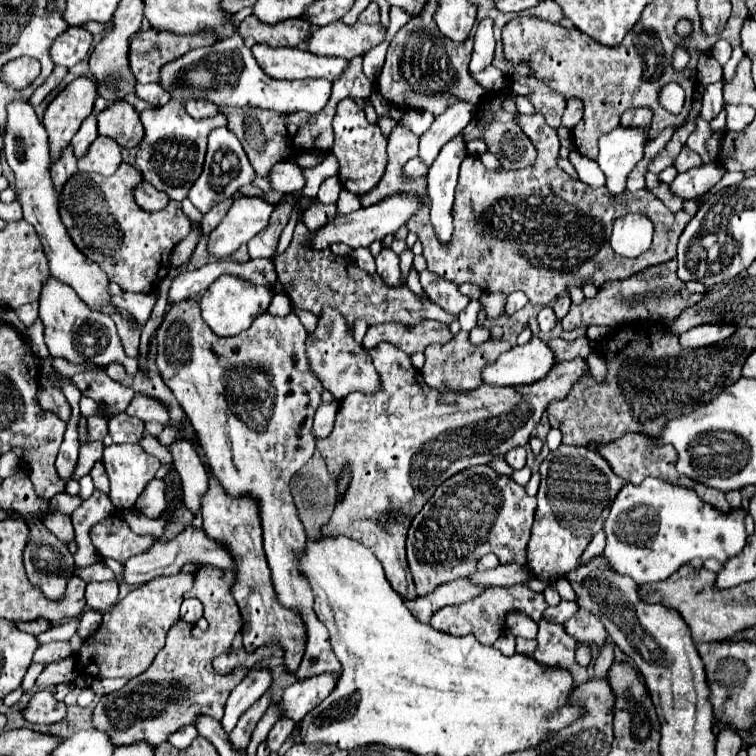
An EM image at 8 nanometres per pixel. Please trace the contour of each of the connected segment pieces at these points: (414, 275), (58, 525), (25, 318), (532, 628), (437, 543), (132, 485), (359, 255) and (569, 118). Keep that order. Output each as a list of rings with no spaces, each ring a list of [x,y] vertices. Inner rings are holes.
[[[414,265],[410,267],[410,273],[408,273],[406,285],[413,293],[418,295],[420,298],[426,296],[418,278],[418,271],[414,269]]]
[[[56,513],[48,519],[44,519],[44,525],[62,541],[62,543],[70,543],[74,539],[74,531],[72,531],[72,523],[70,523],[70,517],[62,515],[62,513]]]
[[[28,303],[28,305],[24,305],[24,307],[18,307],[18,309],[16,309],[16,315],[20,317],[20,321],[22,321],[26,327],[30,327],[30,325],[38,319],[38,303]]]
[[[510,613],[506,617],[506,627],[510,629],[510,633],[514,637],[526,637],[526,639],[534,639],[538,625],[536,621],[532,621],[530,617],[522,615],[522,613]]]
[[[478,465],[470,467],[448,481],[444,481],[432,499],[424,505],[424,509],[412,519],[408,537],[406,537],[406,557],[408,557],[408,567],[416,585],[416,593],[428,595],[434,591],[440,583],[456,581],[464,575],[470,575],[476,571],[476,563],[482,555],[494,553],[500,563],[526,563],[526,543],[530,539],[530,527],[534,519],[534,509],[536,509],[536,497],[526,495],[524,487],[512,481],[506,475],[498,475],[492,467],[488,465]]]
[[[110,445],[104,449],[104,467],[110,477],[110,499],[114,507],[134,507],[140,493],[154,479],[160,461],[140,445]]]
[[[360,247],[360,249],[354,249],[354,253],[352,253],[352,259],[356,261],[356,265],[358,265],[360,269],[368,271],[368,275],[374,275],[374,273],[376,273],[374,257],[370,255],[370,251],[368,251],[368,249],[364,249],[364,247]]]
[[[570,99],[566,103],[566,111],[562,115],[562,125],[566,129],[572,129],[580,119],[582,119],[582,113],[584,113],[584,105],[580,99]]]

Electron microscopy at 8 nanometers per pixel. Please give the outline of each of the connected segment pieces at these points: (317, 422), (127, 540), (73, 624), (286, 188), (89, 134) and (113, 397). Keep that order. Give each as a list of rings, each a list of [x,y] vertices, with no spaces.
[[[334,398],[330,403],[322,403],[318,407],[312,428],[312,432],[317,439],[327,437],[333,430],[338,406],[339,401]]]
[[[110,515],[104,521],[96,523],[90,529],[90,539],[102,557],[112,557],[118,563],[124,563],[126,559],[144,553],[148,547],[152,547],[156,541],[152,537],[142,537],[132,533],[128,523],[122,515]]]
[[[80,617],[76,619],[70,619],[58,627],[50,627],[48,631],[40,633],[36,639],[38,643],[50,643],[50,641],[70,641],[70,637],[78,631],[78,623],[80,623]]]
[[[282,161],[272,169],[272,187],[282,193],[296,193],[302,191],[306,185],[306,179],[302,175],[302,169],[292,161]]]
[[[90,115],[82,127],[78,129],[78,133],[72,137],[72,149],[74,149],[74,157],[80,159],[80,155],[86,155],[88,147],[92,145],[92,141],[98,137],[96,131],[96,115]]]
[[[104,369],[84,371],[70,377],[84,397],[98,403],[98,409],[88,417],[88,429],[108,429],[108,415],[116,415],[128,407],[134,391],[112,381]]]

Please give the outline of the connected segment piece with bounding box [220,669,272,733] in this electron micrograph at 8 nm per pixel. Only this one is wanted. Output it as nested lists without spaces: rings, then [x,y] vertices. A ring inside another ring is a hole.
[[[268,669],[250,671],[246,675],[246,679],[230,693],[224,717],[220,721],[226,733],[230,733],[236,727],[240,715],[244,711],[248,711],[248,707],[252,707],[266,693],[266,689],[270,687],[270,683],[272,683],[272,677],[270,677]]]

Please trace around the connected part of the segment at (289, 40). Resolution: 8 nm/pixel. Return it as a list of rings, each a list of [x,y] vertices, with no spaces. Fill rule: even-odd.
[[[254,15],[248,16],[240,25],[242,37],[253,37],[256,43],[266,43],[270,47],[296,47],[308,37],[308,21],[298,17],[280,22],[280,25],[262,23]]]

